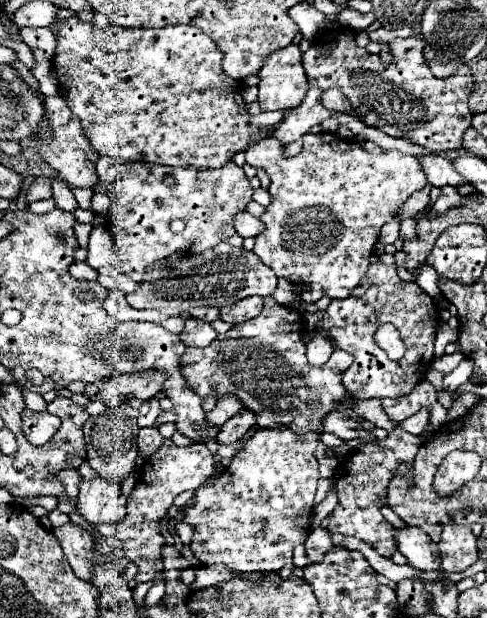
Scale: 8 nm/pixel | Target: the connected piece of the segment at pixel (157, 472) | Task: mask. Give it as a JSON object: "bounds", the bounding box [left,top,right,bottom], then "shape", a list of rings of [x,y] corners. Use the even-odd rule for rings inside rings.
{"bounds":[116,439,214,583],"shape":[[[166,439],[162,447],[156,453],[152,453],[138,469],[136,485],[128,499],[128,513],[124,521],[116,523],[118,529],[116,537],[122,541],[124,555],[138,567],[140,583],[150,583],[154,575],[162,571],[160,549],[164,545],[164,537],[160,535],[160,521],[168,515],[174,497],[184,491],[198,489],[204,481],[212,477],[212,473],[214,473],[214,459],[204,443],[178,447],[172,439]]]}

